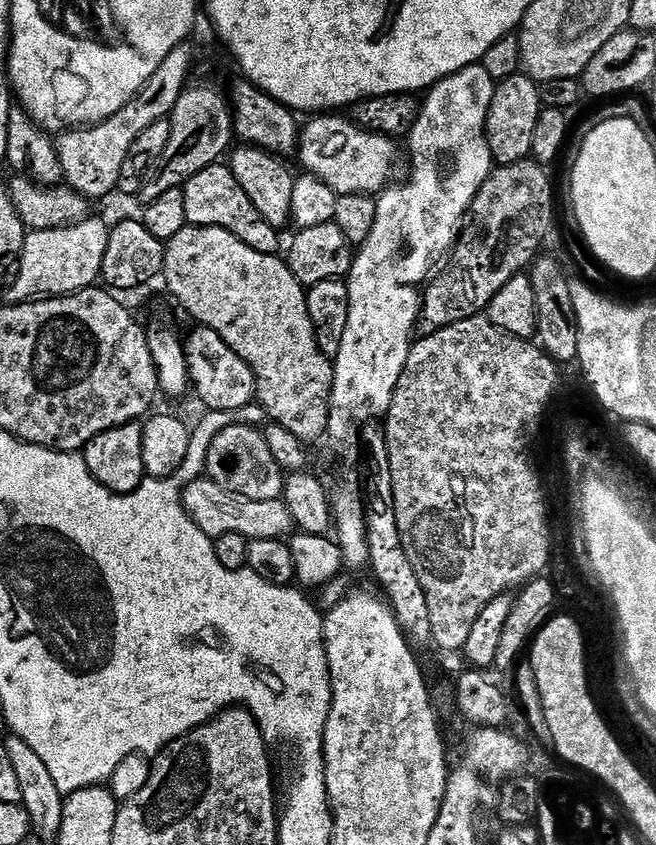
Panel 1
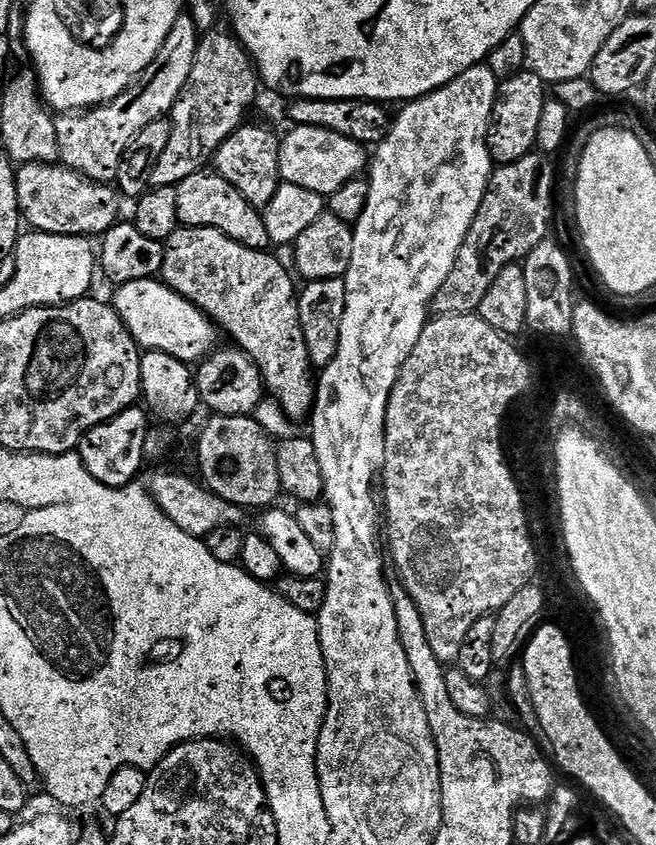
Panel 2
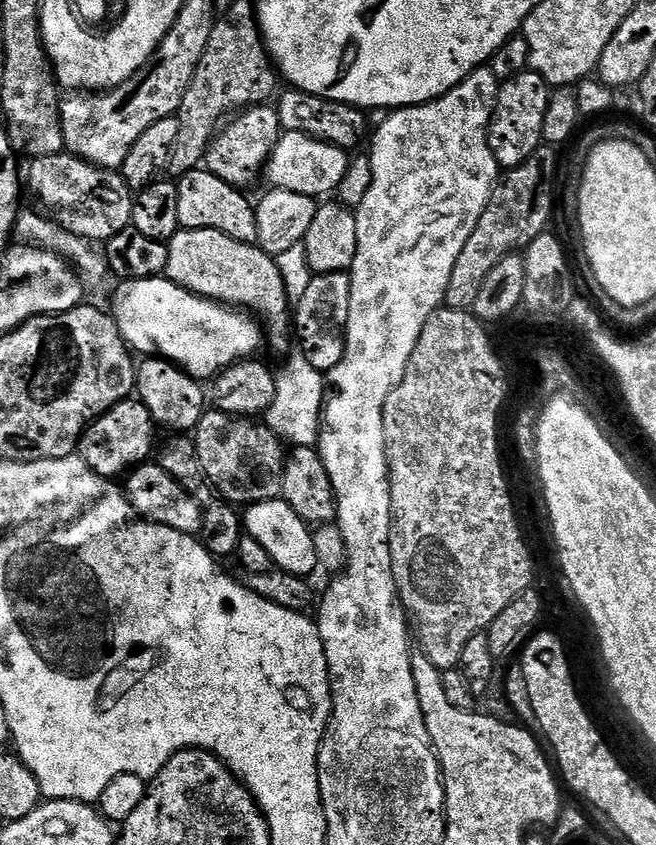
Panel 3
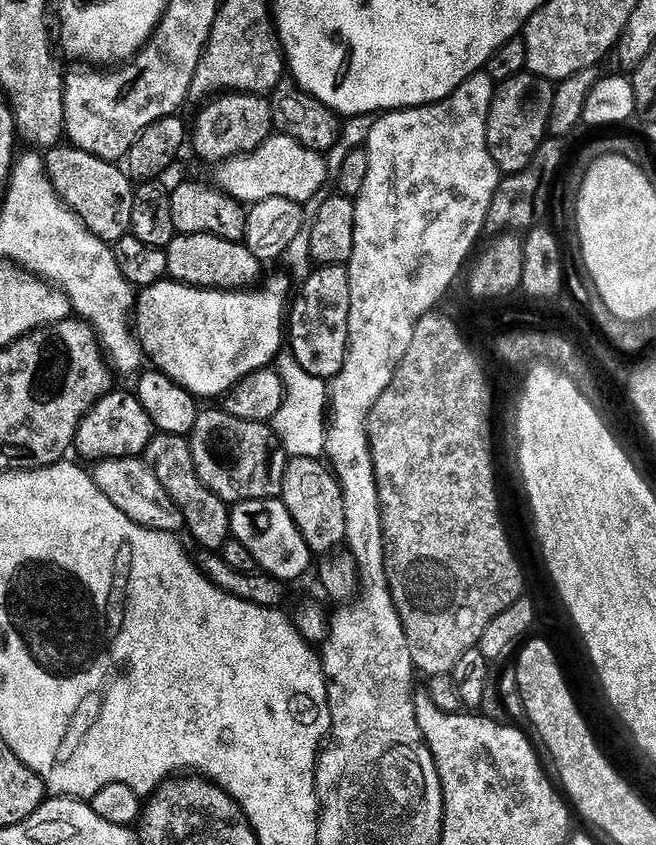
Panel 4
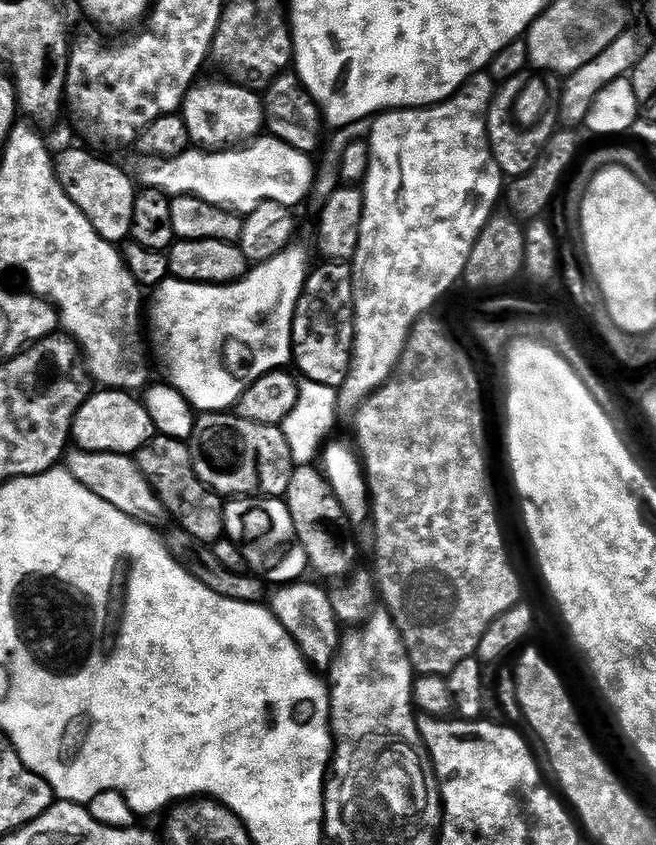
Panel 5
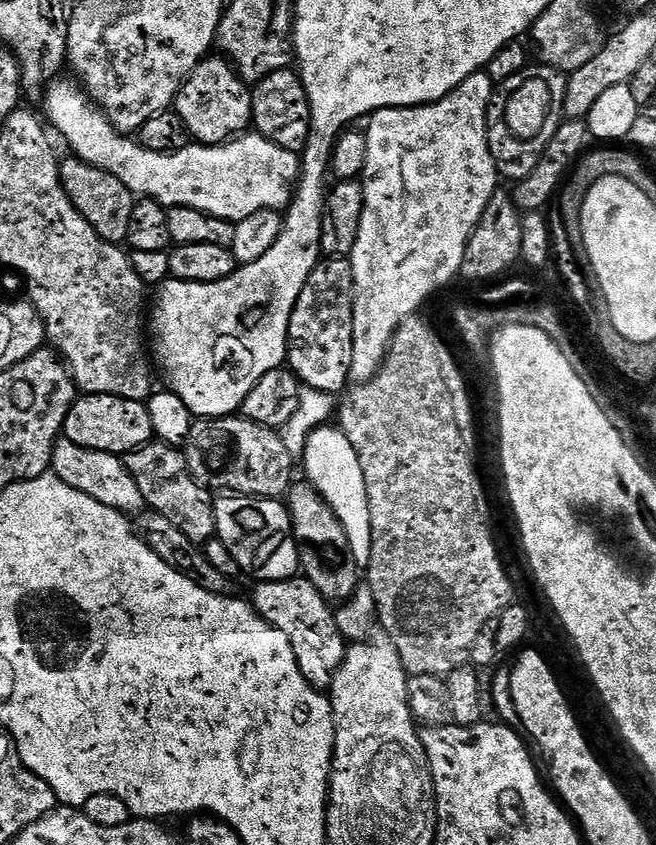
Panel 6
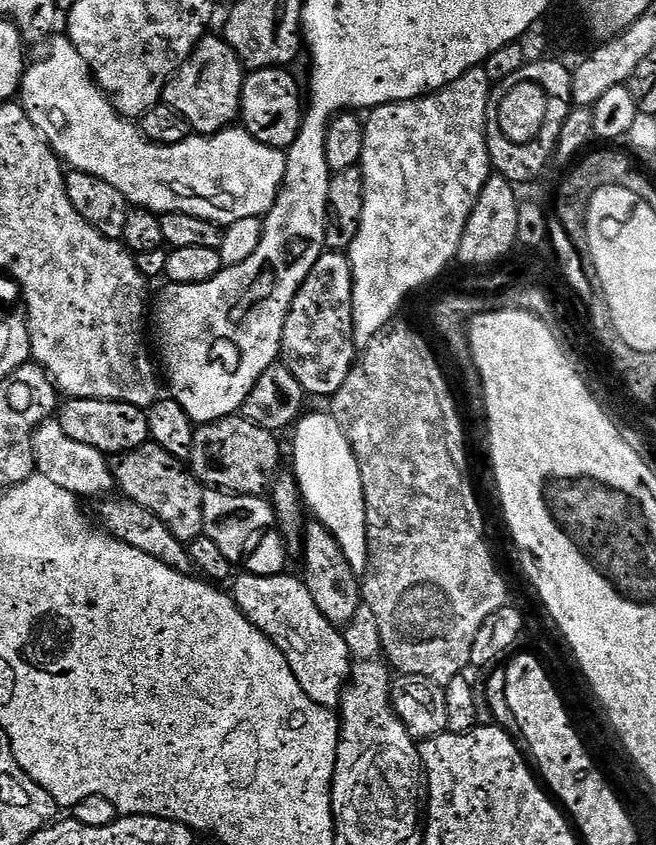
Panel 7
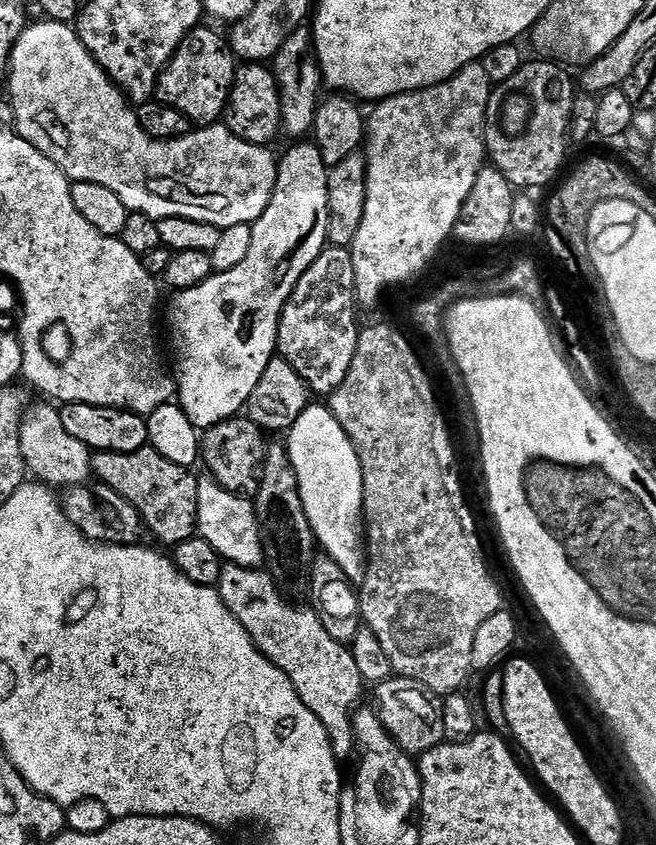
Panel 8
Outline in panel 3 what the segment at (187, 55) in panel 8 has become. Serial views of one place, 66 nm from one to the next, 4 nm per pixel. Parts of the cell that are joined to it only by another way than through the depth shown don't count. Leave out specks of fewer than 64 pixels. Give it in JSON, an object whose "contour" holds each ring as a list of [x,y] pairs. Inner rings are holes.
{"contour":[[[258,104],[255,108],[245,108],[239,114],[233,115],[217,131],[215,140],[212,141],[208,153],[204,156],[207,171],[222,178],[222,182],[233,184],[241,190],[248,190],[259,176],[261,179],[281,135],[280,119],[275,107]]]}

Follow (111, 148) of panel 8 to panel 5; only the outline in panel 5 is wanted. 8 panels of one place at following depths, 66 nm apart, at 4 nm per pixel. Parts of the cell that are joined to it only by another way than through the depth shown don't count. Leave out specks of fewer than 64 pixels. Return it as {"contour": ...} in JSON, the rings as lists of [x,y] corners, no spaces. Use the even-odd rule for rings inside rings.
{"contour":[[[264,134],[259,138],[251,141],[247,146],[241,146],[235,150],[189,150],[187,152],[182,153],[178,158],[174,158],[173,160],[166,160],[155,165],[156,168],[153,172],[148,172],[144,176],[143,183],[150,188],[160,188],[162,191],[168,195],[169,198],[174,196],[198,196],[203,200],[210,202],[211,204],[223,204],[241,214],[247,214],[254,211],[255,208],[260,204],[264,204],[268,200],[270,202],[278,202],[282,206],[286,206],[290,209],[295,209],[297,207],[296,204],[300,204],[304,199],[307,198],[308,195],[312,192],[312,183],[316,180],[316,168],[312,165],[313,157],[309,155],[307,152],[303,152],[302,150],[294,150],[294,146],[290,146],[286,142],[282,142],[274,135]]]}

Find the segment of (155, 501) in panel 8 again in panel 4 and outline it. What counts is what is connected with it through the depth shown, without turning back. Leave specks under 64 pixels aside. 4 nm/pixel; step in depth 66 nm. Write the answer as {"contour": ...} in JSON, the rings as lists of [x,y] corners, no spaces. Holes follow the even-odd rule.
{"contour":[[[161,432],[153,435],[148,443],[146,460],[154,470],[158,482],[173,494],[188,492],[179,497],[178,503],[184,511],[184,523],[187,535],[192,535],[201,545],[201,549],[209,552],[220,552],[232,536],[232,513],[225,501],[219,500],[209,488],[198,478],[194,466],[194,454],[192,453],[192,441],[187,435],[176,436],[174,433]]]}

